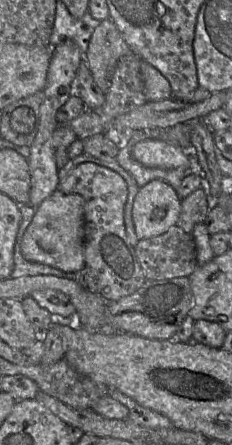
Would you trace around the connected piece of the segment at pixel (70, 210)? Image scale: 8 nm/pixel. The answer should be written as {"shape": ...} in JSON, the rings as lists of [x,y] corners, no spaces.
{"shape":[[[59,189],[42,201],[24,233],[20,246],[23,257],[67,273],[84,268],[84,204],[81,195],[65,194]]]}

